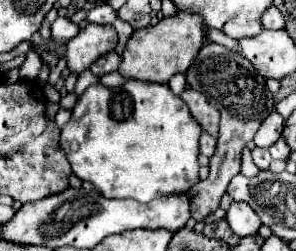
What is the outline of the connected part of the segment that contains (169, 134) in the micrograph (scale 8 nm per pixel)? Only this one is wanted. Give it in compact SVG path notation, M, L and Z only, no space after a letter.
M127 81L109 89L95 83L79 97L73 107L71 121L61 129L61 147L73 167L73 173L83 181L91 181L103 195L149 203L153 199L183 193L199 181L197 157L201 131L203 129L193 119L189 107L169 89L169 85Z

